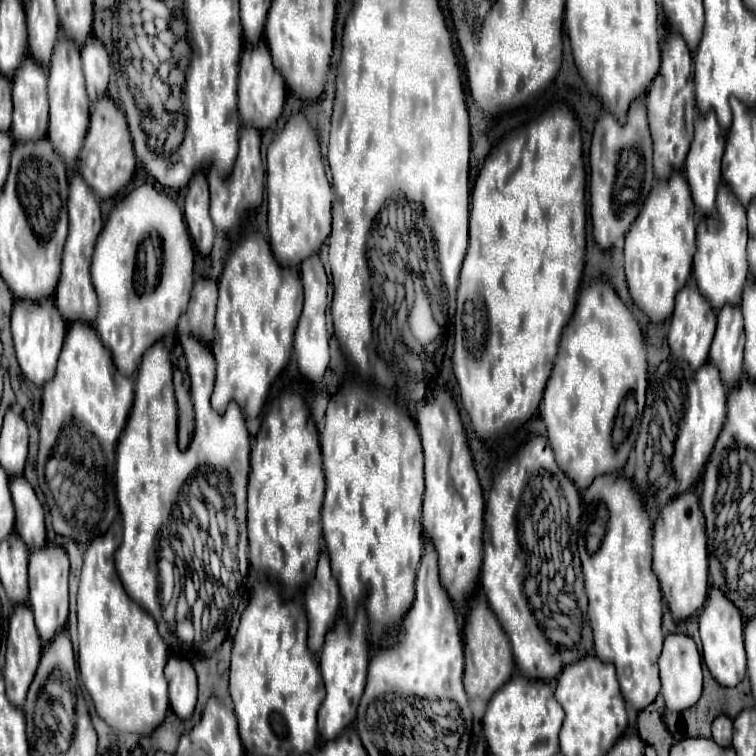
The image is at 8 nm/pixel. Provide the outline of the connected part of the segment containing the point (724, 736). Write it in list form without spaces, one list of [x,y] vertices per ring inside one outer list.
[[[717,716],[713,720],[713,740],[723,746],[729,748],[731,746],[731,732],[733,732],[733,722],[727,716]]]

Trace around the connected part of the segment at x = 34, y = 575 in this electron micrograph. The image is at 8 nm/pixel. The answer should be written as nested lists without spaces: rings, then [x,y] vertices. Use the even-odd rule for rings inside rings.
[[[47,544],[29,556],[29,608],[35,616],[35,626],[43,644],[47,644],[57,632],[61,632],[67,624],[69,614],[69,558],[61,546]]]

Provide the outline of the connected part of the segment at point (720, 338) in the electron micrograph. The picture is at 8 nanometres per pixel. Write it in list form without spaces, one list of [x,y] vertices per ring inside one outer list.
[[[721,308],[717,316],[717,332],[711,344],[709,362],[719,368],[721,380],[727,386],[733,386],[743,368],[743,316],[741,308]]]

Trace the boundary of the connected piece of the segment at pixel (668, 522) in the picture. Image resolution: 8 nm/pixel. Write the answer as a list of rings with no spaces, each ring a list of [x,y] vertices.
[[[695,490],[677,496],[677,500],[671,500],[661,508],[653,528],[653,572],[659,578],[663,598],[667,600],[675,624],[691,618],[705,606],[709,594],[707,536],[705,518]]]

